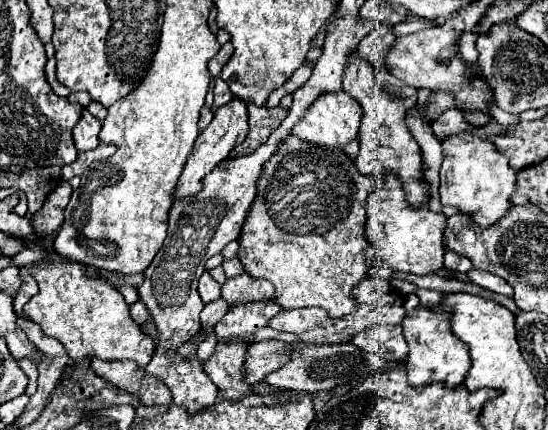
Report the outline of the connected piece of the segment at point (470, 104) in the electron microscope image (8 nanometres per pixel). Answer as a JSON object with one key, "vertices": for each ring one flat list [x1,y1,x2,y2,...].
{"vertices":[[429,25,427,29,415,31,411,35,397,35,395,43,385,51,383,55,383,67,395,75,397,79,405,81,411,87,425,87,429,91,437,91,437,89,449,89,455,93,455,107,465,109,465,111,487,111,487,103,493,99,493,91,489,89,489,85,475,75,475,71,471,73,471,77,465,77,465,63,461,61,461,55,453,57,449,65,441,65,437,63,439,53,449,47,455,45,455,35,459,31,453,31,451,27,445,25]]}

